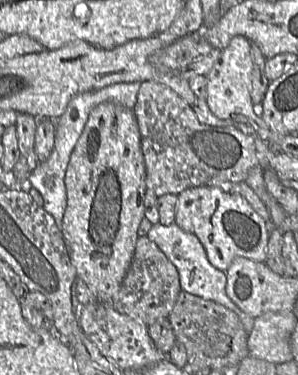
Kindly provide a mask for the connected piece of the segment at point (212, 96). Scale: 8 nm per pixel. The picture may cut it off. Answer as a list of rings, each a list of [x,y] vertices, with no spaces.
[[[234,36],[228,46],[221,50],[219,60],[213,65],[207,79],[206,102],[211,112],[218,118],[249,124],[263,141],[271,139],[269,126],[258,116],[251,100],[252,55],[251,43],[243,36]]]

